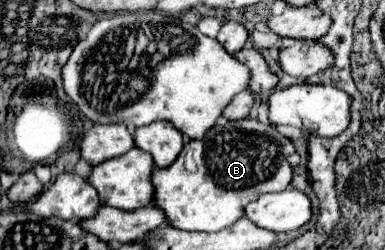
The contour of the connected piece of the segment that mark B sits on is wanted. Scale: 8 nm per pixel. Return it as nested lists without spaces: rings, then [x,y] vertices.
[[[258,120],[220,122],[210,128],[202,140],[190,140],[172,166],[152,170],[152,186],[156,188],[154,206],[164,210],[166,220],[174,228],[188,232],[218,232],[240,220],[244,216],[244,206],[260,194],[280,192],[290,186],[292,166],[286,162],[286,156],[292,152],[292,142],[270,124],[262,124]]]

